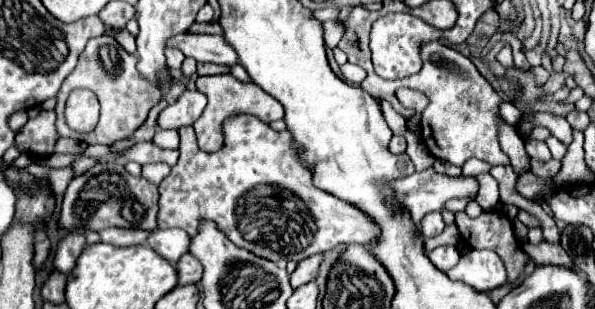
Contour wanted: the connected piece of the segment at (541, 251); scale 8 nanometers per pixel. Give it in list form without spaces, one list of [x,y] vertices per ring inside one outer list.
[[[543,240],[541,244],[525,244],[523,250],[531,256],[531,260],[537,266],[565,266],[571,270],[577,270],[575,264],[571,262],[571,258],[567,256],[567,252],[563,252],[561,244],[549,244],[547,240]]]

